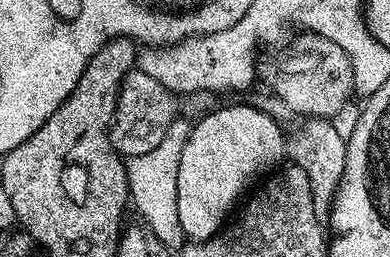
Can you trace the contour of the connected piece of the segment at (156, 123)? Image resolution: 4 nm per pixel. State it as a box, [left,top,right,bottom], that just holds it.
[109,67,178,158]

